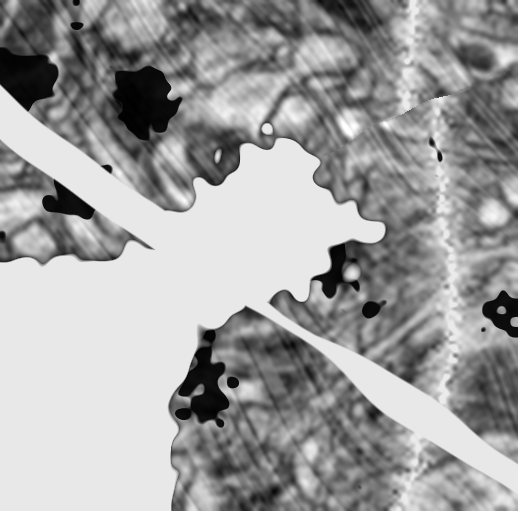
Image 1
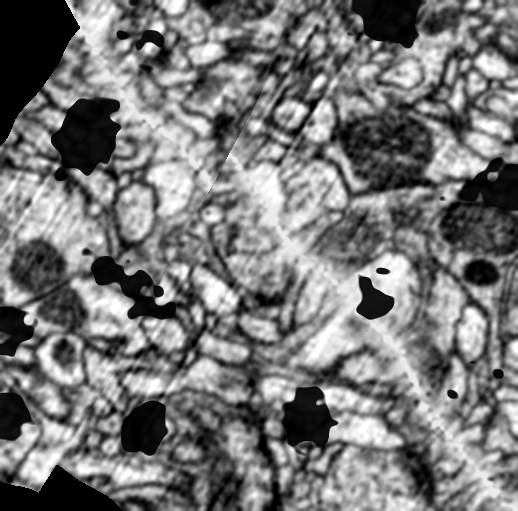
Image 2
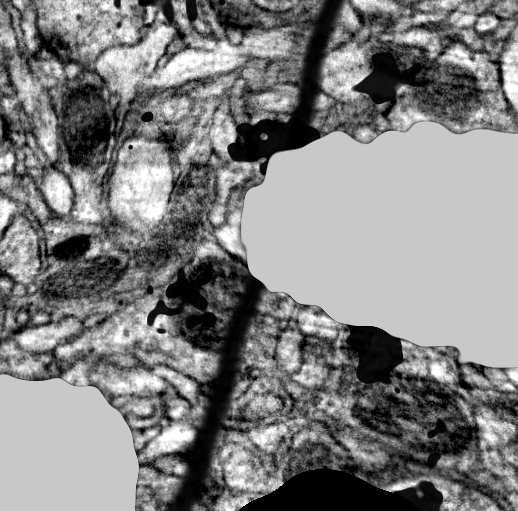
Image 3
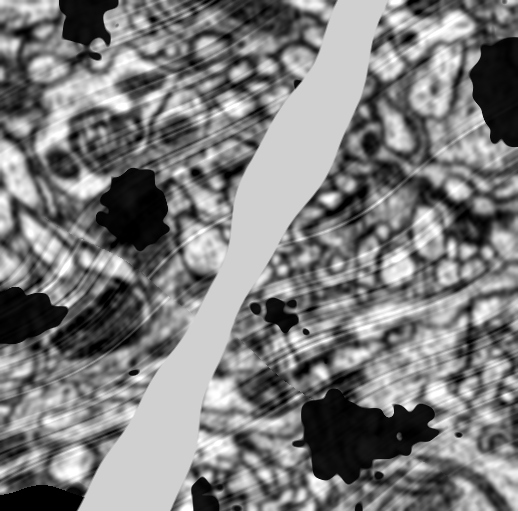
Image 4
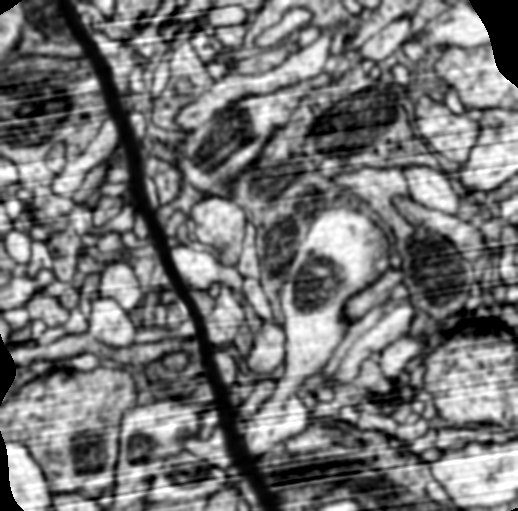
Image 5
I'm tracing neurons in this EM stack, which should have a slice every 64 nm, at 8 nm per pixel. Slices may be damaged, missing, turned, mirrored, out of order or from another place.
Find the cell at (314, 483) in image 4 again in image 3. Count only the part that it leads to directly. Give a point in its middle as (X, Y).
(268, 439)

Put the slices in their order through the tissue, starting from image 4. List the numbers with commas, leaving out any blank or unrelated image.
4, 1, 5, 2, 3

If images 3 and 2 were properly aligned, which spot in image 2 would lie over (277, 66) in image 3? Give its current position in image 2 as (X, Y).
(233, 359)

